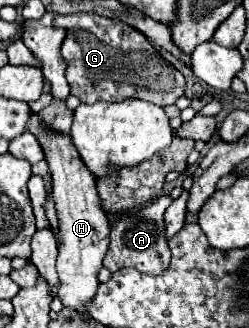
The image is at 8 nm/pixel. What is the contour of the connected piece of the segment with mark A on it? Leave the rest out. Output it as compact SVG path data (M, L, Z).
M161 195L159 199L153 199L153 203L139 207L133 213L123 213L119 221L111 227L111 243L105 255L103 265L113 273L125 267L133 267L147 275L161 275L169 267L171 251L167 247L167 239L163 235L163 213L171 205L169 195Z

